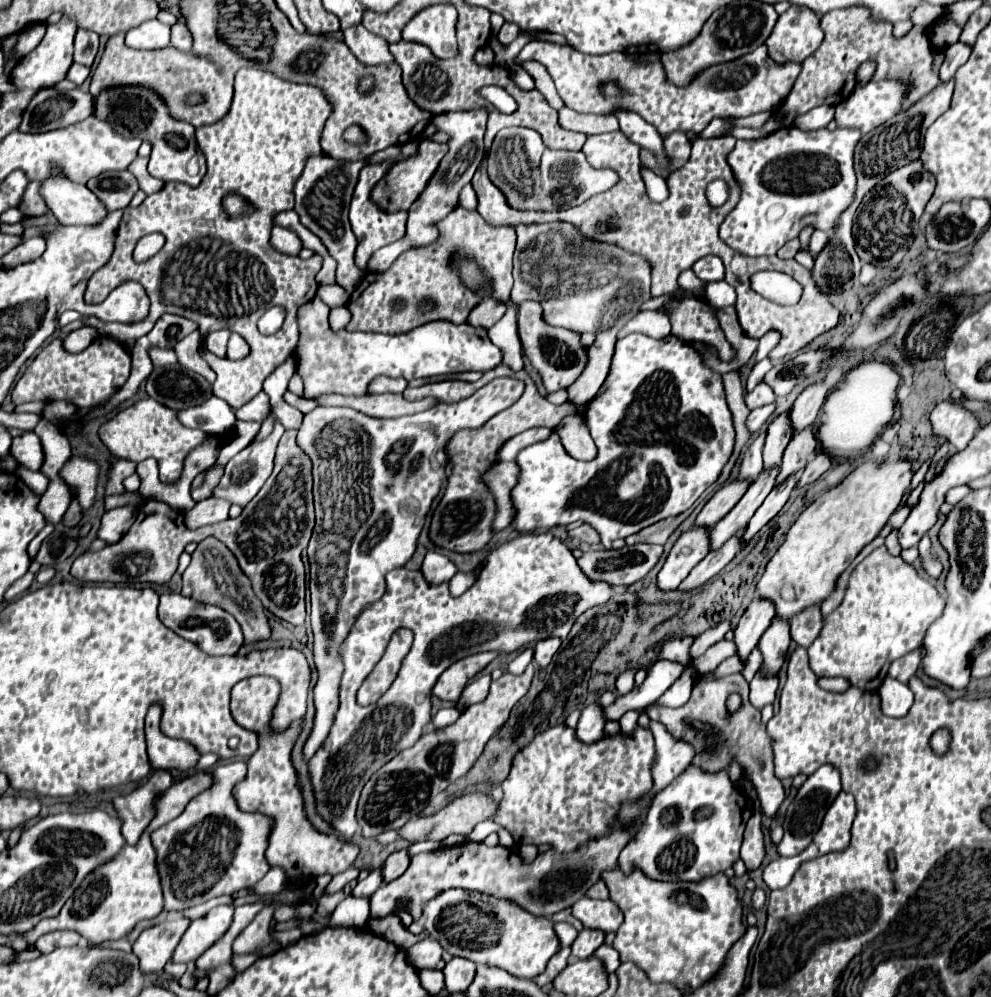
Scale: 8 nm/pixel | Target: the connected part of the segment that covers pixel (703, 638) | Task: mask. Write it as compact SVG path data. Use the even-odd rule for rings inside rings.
M724 620L724 622L720 622L718 626L714 626L714 628L706 630L704 634L700 634L700 636L694 640L692 648L690 648L690 656L692 656L692 658L702 656L702 654L706 652L706 648L708 648L708 646L712 646L714 642L722 640L722 638L726 636L726 632L728 632L728 630L730 630L730 620Z

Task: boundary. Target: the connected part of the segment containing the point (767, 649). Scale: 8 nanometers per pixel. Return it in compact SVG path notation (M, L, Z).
M776 616L772 620L770 628L762 634L758 646L760 646L762 656L764 656L762 668L768 674L776 674L782 668L784 656L786 656L788 646L790 646L790 624Z

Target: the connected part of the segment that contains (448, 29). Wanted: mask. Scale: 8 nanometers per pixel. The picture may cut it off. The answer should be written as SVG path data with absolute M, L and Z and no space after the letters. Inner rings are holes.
M432 4L412 16L410 24L402 28L402 40L420 42L438 58L454 58L456 46L456 8L452 4Z

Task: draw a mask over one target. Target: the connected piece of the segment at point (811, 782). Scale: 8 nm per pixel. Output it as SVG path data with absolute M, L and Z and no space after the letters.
M830 764L820 766L814 774L808 776L808 780L798 788L794 802L786 810L784 824L782 824L784 838L778 844L780 856L796 856L810 844L810 840L814 838L814 832L818 832L818 826L822 824L822 816L826 814L826 808L830 808L830 804L834 802L834 796L838 796L838 792L840 792L840 776L838 776L836 768L830 768Z

